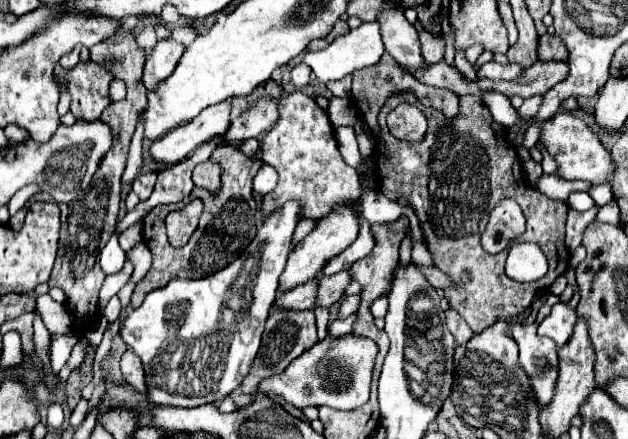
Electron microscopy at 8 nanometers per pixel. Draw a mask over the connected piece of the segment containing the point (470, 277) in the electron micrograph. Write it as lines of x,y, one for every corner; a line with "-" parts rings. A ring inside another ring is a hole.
403,92
387,98
379,112
381,134
387,148
387,160
383,164
385,170
381,172
381,192
391,200
395,200
395,196
405,196
409,200
427,236
435,266
449,274
459,286
457,290
445,290
451,308
465,318
473,332
481,332
495,320
521,318
539,290
547,290
547,286
551,286
555,278
567,270
569,250
565,250
565,216
569,206
527,188
529,184
523,180
523,166
515,146
509,144
507,136
503,136
505,128
495,124
489,108
483,102
473,100
471,96
459,98
461,118
457,118
457,122
449,122
445,116
441,116
441,112
422,105
413,93
-
403,102
417,106
429,118
425,140
403,142
393,140
389,134
385,118
-
505,198
519,202
527,218
527,232
523,234
523,240
537,244
549,260
549,272
539,282
521,284
509,280
505,274
507,252
489,254
481,246
481,234
487,228
489,216

